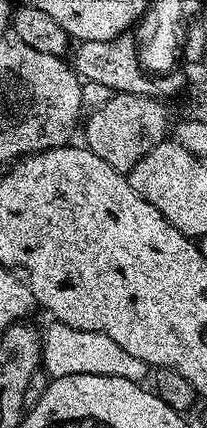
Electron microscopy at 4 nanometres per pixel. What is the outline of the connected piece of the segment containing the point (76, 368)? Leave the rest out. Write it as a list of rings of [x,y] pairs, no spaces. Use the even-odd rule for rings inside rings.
[[[51,321],[50,327],[44,330],[41,339],[41,369],[50,373],[51,379],[72,376],[73,374],[103,374],[104,376],[120,376],[124,380],[141,383],[142,377],[148,374],[145,362],[140,361],[129,352],[124,352],[116,340],[100,332],[88,332],[80,328],[72,328],[63,322]]]

